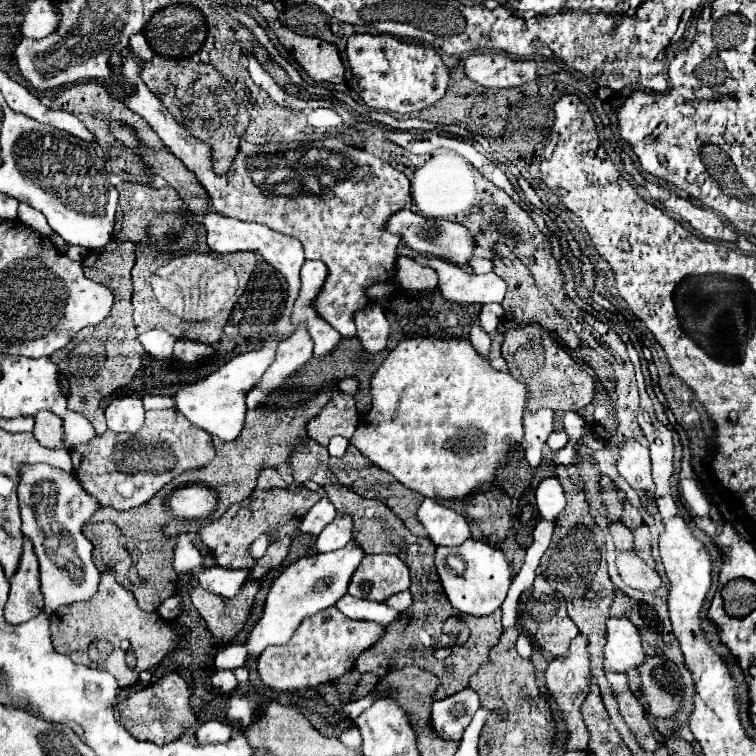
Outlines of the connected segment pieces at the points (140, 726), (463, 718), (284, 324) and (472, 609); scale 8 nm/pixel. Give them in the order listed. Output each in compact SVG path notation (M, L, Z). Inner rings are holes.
M168 672L152 686L128 696L126 700L114 706L116 720L136 738L142 742L154 742L158 746L168 744L180 738L182 730L196 722L196 716L190 710L190 692L184 678L176 672Z
M464 688L462 692L432 704L432 726L440 736L460 740L478 708L478 694L472 688Z
M210 212L202 218L196 218L198 222L202 222L210 234L208 238L208 246L212 252L216 254L226 254L226 252L238 252L238 250L252 250L252 252L258 252L262 254L262 258L266 262L270 262L278 272L284 274L284 278L288 280L288 292L290 292L290 298L288 298L288 304L286 304L286 310L282 314L282 318L276 322L276 328L274 332L282 338L288 338L290 336L290 310L292 310L292 304L298 296L298 288L300 288L300 266L304 262L304 250L302 250L302 244L296 240L296 238L290 238L290 236L284 236L284 234L278 234L274 230L270 230L268 226L262 226L262 224L254 224L254 222L242 222L242 220L234 220L234 218L226 218L226 216L220 216L216 212Z
M466 540L462 546L436 546L436 570L450 604L462 614L488 616L498 610L512 584L510 566L500 548L492 548L480 540Z

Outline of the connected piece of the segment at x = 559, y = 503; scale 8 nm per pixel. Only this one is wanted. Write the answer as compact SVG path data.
M542 480L535 491L535 506L544 520L556 520L564 510L564 494L560 494L558 480Z

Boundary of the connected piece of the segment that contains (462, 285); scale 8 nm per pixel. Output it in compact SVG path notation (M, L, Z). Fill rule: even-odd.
M426 258L424 264L438 272L438 288L446 300L460 304L488 304L504 300L506 284L494 272L482 276L468 274L456 264L438 258Z

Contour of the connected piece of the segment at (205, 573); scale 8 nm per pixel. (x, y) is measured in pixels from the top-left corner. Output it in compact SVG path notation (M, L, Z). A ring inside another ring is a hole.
M212 566L212 568L204 568L198 576L198 584L212 592L212 594L218 594L218 596L224 596L224 598L230 598L230 596L236 596L238 590L242 588L242 584L248 580L250 572L244 570L244 568L238 568L238 570L230 570L230 568L218 568L218 566Z

